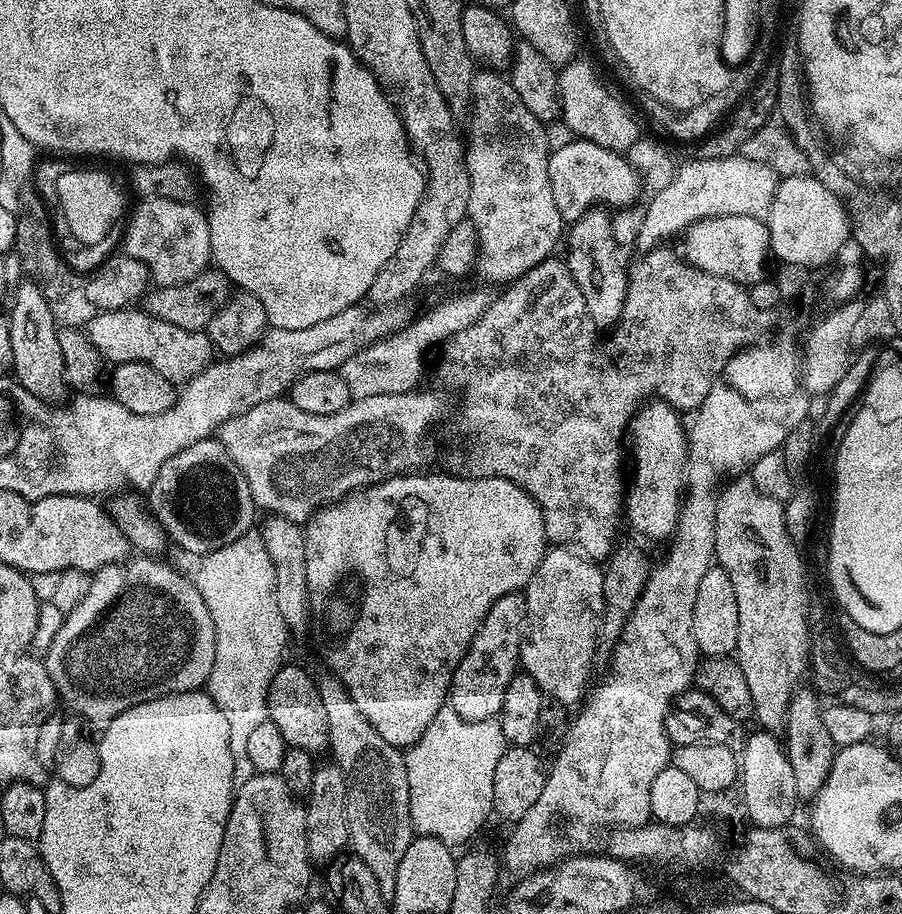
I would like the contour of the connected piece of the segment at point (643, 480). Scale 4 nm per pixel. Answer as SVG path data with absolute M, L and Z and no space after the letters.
M663 402L653 403L651 406L645 407L643 411L635 417L634 420L634 432L636 428L636 477L631 477L630 487L626 492L626 520L633 524L638 531L644 536L665 536L665 538L671 537L676 531L676 519L680 513L680 502L682 499L682 493L686 487L686 469L688 467L688 437L686 435L685 425L680 425L681 413L677 409L671 408L669 404Z

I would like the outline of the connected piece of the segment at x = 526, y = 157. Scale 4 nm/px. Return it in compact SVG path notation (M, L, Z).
M496 70L477 71L474 82L472 83L472 106L470 109L470 119L467 121L468 132L466 128L466 151L464 161L470 174L470 202L468 203L467 219L471 220L474 230L476 231L476 243L478 245L478 255L474 265L475 271L480 271L480 276L484 280L489 280L492 284L507 286L512 281L525 276L534 266L541 264L543 260L549 259L556 248L556 243L561 243L562 233L566 225L564 219L558 214L558 206L554 206L554 194L550 194L550 174L548 173L548 158L550 147L548 148L548 132L545 121L534 118L530 110L526 110L526 102L522 102L520 92L514 90L511 79L507 75L501 74Z

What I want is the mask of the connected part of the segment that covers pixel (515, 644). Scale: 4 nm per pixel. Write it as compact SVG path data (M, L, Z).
M523 591L498 598L498 602L490 606L486 618L482 618L482 626L478 626L478 634L474 634L474 642L470 642L462 662L458 662L458 670L454 670L452 684L448 687L447 703L463 720L478 722L499 717L502 698L506 698L506 686L510 686L510 678L514 678L518 671L527 619Z

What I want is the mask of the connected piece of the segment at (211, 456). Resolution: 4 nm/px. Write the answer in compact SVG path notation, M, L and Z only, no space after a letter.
M216 438L199 440L194 442L194 446L186 446L186 450L174 454L174 458L170 458L170 462L166 462L162 470L158 470L158 478L154 478L151 488L147 489L146 503L163 528L165 537L171 543L173 540L182 551L196 552L195 554L213 552L234 542L234 538L242 538L242 534L253 527L252 519L258 515L246 478L242 478L238 466L234 466L230 454L226 454Z

